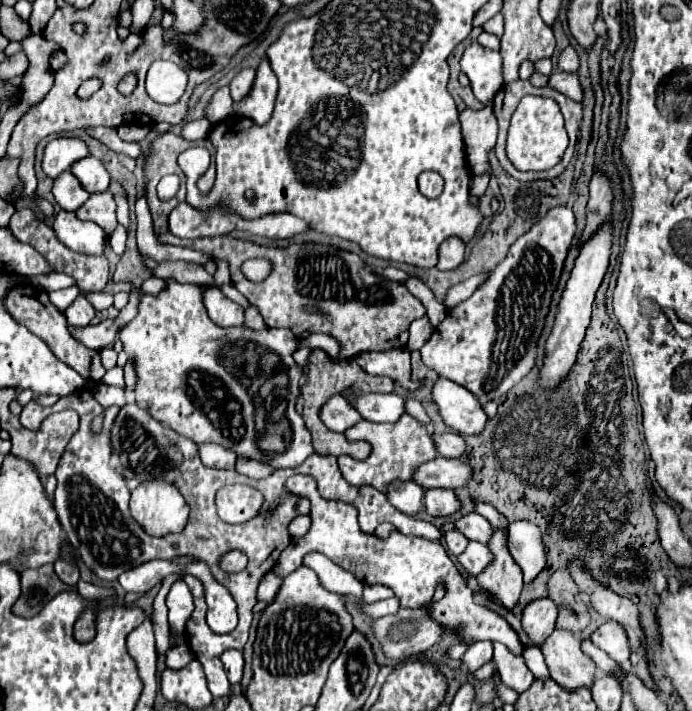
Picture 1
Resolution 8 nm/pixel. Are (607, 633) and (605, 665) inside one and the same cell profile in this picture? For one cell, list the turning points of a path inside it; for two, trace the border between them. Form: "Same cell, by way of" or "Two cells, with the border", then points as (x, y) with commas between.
Two cells, with the border (591, 639), (598, 648), (604, 650), (612, 660), (621, 665)

